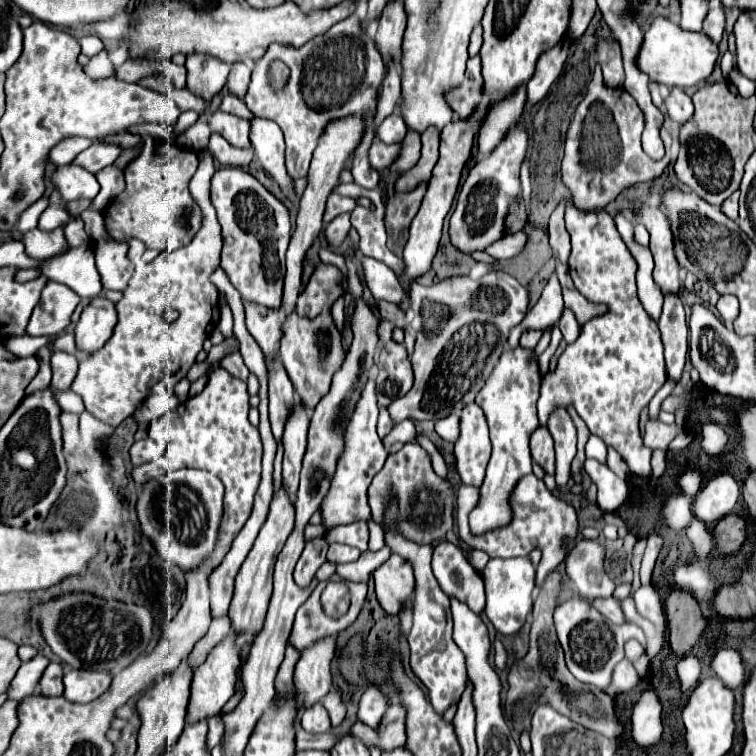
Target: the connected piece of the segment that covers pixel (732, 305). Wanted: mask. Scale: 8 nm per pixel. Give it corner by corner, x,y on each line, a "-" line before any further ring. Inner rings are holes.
722,295
718,299
718,303
716,303
716,309
718,309
718,313
720,313
720,317
722,317
722,321
724,321
726,327
732,327
732,323
736,321
736,317
740,313
738,299
732,297
732,295

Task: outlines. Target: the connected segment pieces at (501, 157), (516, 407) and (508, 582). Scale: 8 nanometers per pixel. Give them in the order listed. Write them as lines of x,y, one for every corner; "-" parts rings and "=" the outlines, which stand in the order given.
520,121
504,135
500,145
488,157
480,159
470,169
470,175
458,193
456,209
450,217
450,239
458,249
466,253
484,251
488,245
504,237
510,205
522,193
520,163
526,157
526,149
528,149
528,131
524,121
=
526,329
520,337
520,347
514,351
504,351
496,369
492,371
492,377
488,377
484,389
478,393
476,403
484,409
488,427
490,427
490,439
492,439
492,457
486,469
486,479
480,487
482,499
478,507
470,513
470,529
472,533
484,533
494,527
500,527
510,521
510,507
508,507
508,495
516,481
528,473
532,473
532,457
530,457
530,435
540,425
536,403
540,397
540,373
536,361
530,361
534,349
542,337
540,329
=
528,557
514,559
490,559
484,567
484,585
486,585
486,615
496,627
496,631
504,635
518,633
526,617
532,611
532,591
534,591
534,565

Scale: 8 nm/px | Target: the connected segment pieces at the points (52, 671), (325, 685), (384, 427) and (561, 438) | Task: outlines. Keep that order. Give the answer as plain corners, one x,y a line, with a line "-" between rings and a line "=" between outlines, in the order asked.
52,661
46,667
46,671
44,671
44,675
42,675
38,685
40,685
42,695
50,695
50,697
62,695
62,691
64,691
64,687
62,687
62,665
=
334,635
316,641
312,647
302,651
296,663
294,687
296,701
302,707
302,711
322,701
332,689
330,663
334,657
334,641
336,641
=
380,407
380,419
378,419
378,435
384,437
390,433
390,429
394,427
394,419
390,417
386,407
=
558,405
550,413
548,431
556,445
556,485
564,487
570,479
570,463
576,455
576,425
566,407

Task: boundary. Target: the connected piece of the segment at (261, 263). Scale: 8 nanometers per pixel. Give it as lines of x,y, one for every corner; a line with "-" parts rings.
224,167
214,173
212,203
216,205
224,237
220,267
240,291
242,299
266,305
270,309
280,309
286,273
284,259
292,237
288,209
240,167

